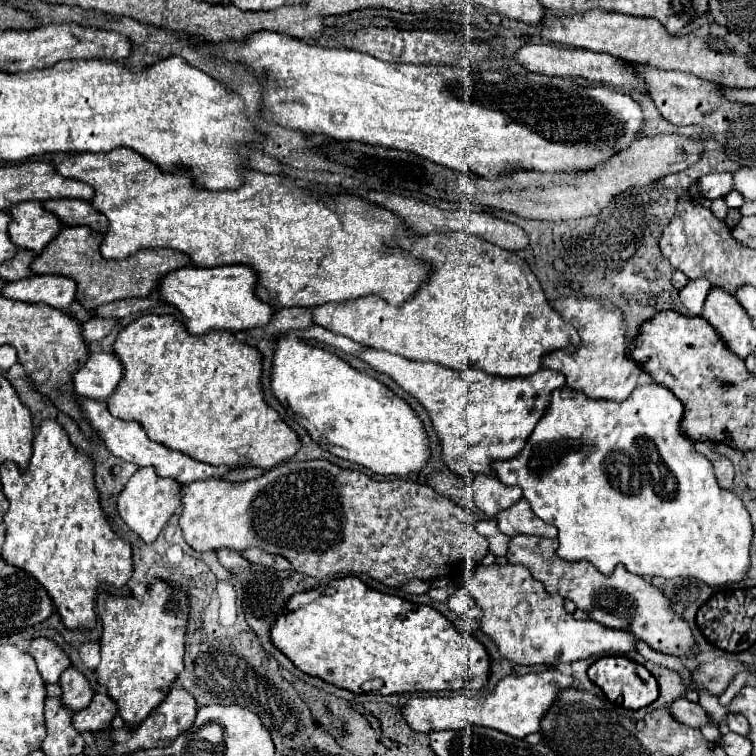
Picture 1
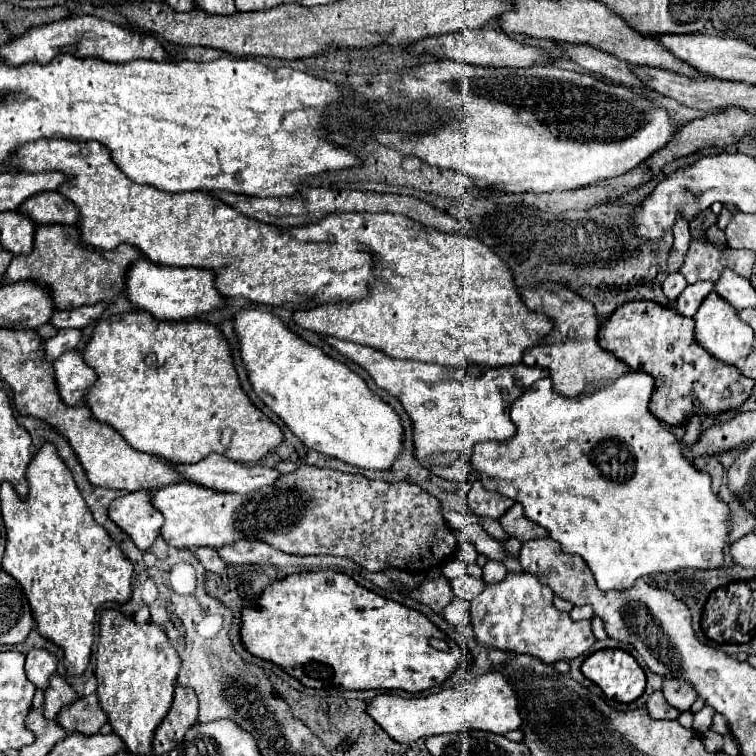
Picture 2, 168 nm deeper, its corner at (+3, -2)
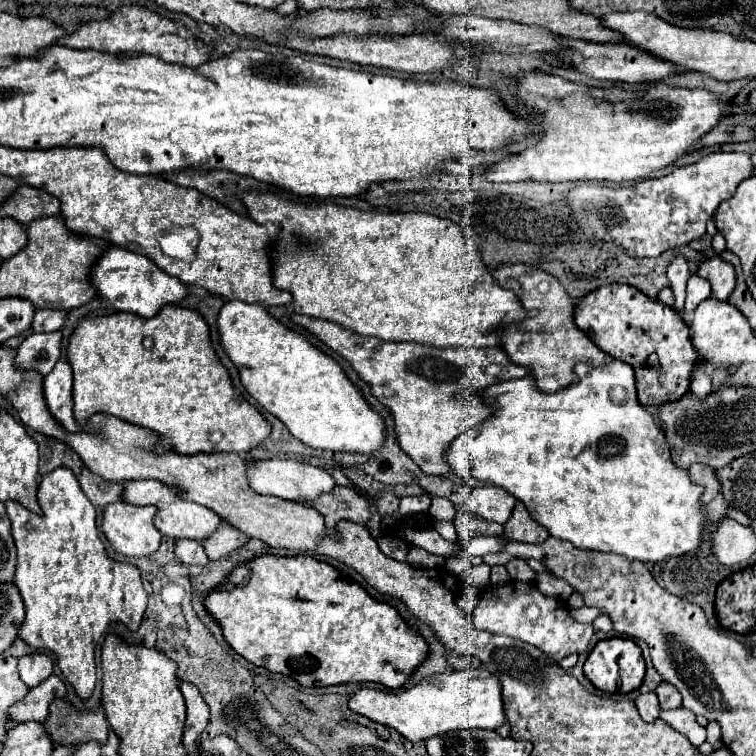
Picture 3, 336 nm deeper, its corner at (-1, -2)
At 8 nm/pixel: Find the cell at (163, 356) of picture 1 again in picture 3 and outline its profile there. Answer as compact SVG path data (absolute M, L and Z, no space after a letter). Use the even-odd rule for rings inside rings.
M165 305L159 311L159 315L151 317L151 319L139 317L135 313L121 313L121 311L109 311L105 315L95 315L95 317L85 315L85 317L79 319L77 327L73 329L73 333L69 337L67 361L69 361L69 365L73 369L73 417L85 429L89 427L87 425L89 417L93 417L95 413L115 415L121 421L127 421L127 423L133 423L133 425L139 425L139 427L155 431L159 435L159 445L157 445L159 451L177 451L177 453L183 453L183 455L197 455L197 453L211 453L211 451L219 451L219 453L247 453L249 449L253 449L261 441L265 441L265 437L271 433L271 425L263 419L263 415L253 405L249 405L245 399L241 399L235 393L227 369L219 363L219 359L217 359L217 355L215 355L215 351L211 347L207 323L203 321L203 317L199 317L199 313L195 313L191 309L185 309L185 307L179 307L179 305Z

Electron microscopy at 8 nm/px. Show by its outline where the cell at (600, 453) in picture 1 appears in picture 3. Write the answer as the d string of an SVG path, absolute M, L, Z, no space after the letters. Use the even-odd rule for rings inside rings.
M613 359L611 363L605 363L601 367L593 367L593 365L585 365L579 363L573 367L577 381L571 383L565 389L559 389L555 393L543 393L535 387L535 381L531 377L521 377L521 379L511 379L511 381L503 381L503 383L495 383L493 387L487 387L481 397L483 401L493 409L493 413L479 425L471 427L469 431L461 433L459 437L455 437L449 443L449 449L445 451L445 461L449 463L449 467L459 475L465 477L463 471L471 471L471 475L479 481L485 483L493 483L501 489L505 489L509 495L513 495L515 499L523 501L529 515L541 523L543 527L547 527L547 531L561 539L561 541L569 541L573 547L577 549L589 549L589 551L601 551L601 553L619 553L625 555L629 559L637 559L643 563L659 563L667 557L677 557L677 555L693 555L697 553L697 547L701 543L703 533L707 531L709 523L705 521L703 513L701 513L701 505L699 505L699 497L703 493L701 487L693 485L687 471L679 469L677 465L673 465L671 461L671 451L669 445L665 441L663 431L659 429L659 425L655 423L655 419L649 415L649 411L637 401L637 391L635 391L635 373L633 367Z

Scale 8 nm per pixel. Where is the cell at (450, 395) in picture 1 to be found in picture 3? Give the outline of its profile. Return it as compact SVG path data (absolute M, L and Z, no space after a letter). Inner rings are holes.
M289 311L289 319L303 325L307 331L317 335L327 347L345 357L355 373L369 383L371 393L381 401L395 419L395 433L399 447L429 475L445 475L449 467L443 459L443 451L449 447L451 439L467 431L469 427L481 423L491 409L481 397L455 399L455 393L467 387L485 389L499 381L519 379L529 375L521 365L507 359L505 351L499 347L427 347L419 343L405 341L383 341L377 337L355 335L353 331L341 327L333 321L323 321L307 315Z

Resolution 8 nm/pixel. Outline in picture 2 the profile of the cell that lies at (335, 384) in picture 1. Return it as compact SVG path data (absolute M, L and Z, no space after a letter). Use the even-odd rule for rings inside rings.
M249 307L235 315L235 333L241 343L241 357L249 373L249 381L259 399L279 415L285 425L311 449L341 459L349 465L373 471L387 471L403 451L403 425L395 409L373 393L367 383L353 373L345 363L331 359L319 347L309 345L299 335L291 333L279 317L261 307Z

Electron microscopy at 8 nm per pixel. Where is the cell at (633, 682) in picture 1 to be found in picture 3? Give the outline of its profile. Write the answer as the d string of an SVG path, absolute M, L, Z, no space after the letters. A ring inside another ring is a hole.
M609 637L599 641L593 651L587 655L585 661L585 677L601 691L605 693L631 693L635 691L645 675L645 661L641 655L641 649L635 645L635 641L631 639L623 639L623 637Z

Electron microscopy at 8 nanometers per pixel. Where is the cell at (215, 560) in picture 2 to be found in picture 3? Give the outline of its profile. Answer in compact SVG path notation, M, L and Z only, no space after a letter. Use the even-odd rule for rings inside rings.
M191 539L175 541L175 555L185 565L203 565L209 561L203 551L203 545L199 541L191 541Z

